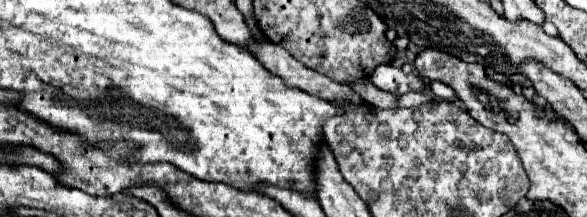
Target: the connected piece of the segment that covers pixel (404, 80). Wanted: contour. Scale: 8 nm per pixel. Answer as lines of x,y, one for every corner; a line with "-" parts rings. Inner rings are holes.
379,64
371,74
371,82
385,92
407,94
413,90
425,90
425,80
417,74
405,74
401,68
391,64

